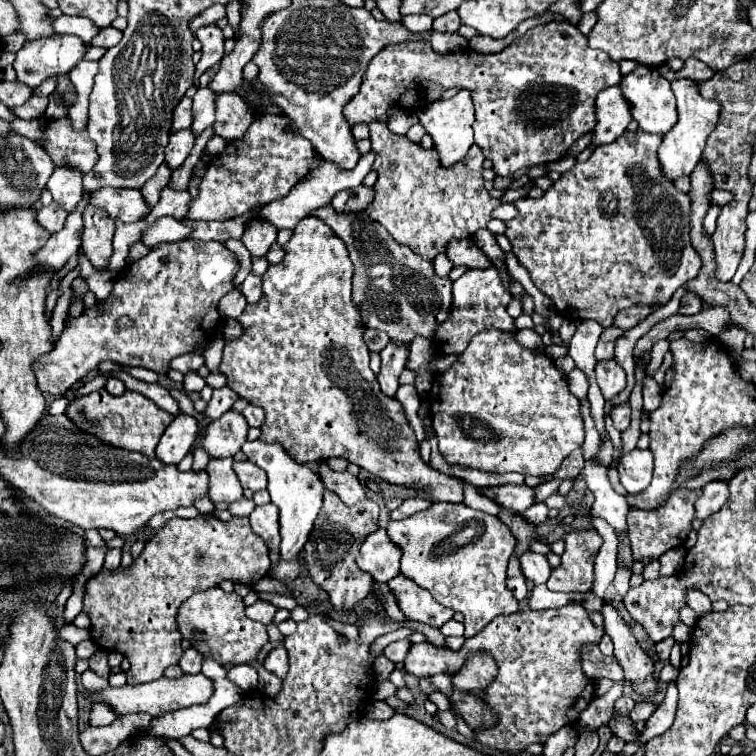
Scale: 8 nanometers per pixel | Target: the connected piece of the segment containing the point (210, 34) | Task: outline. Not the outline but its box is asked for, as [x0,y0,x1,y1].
[195,25,223,87]

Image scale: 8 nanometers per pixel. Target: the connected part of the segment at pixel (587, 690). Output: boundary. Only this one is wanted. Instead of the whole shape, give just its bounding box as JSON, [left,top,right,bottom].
[405,603,603,751]

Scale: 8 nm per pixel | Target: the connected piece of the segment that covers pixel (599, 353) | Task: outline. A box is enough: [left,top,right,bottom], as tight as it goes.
[595,341,615,361]

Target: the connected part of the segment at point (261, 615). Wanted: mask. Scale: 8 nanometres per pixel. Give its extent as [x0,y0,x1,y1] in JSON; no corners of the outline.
[247,601,277,625]

